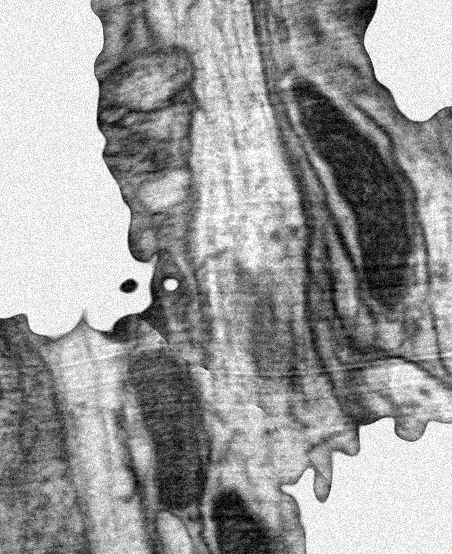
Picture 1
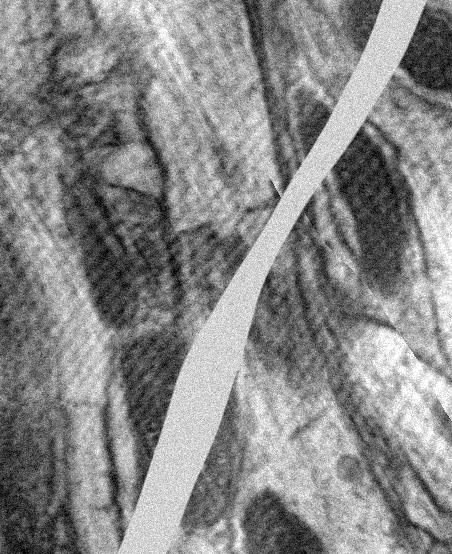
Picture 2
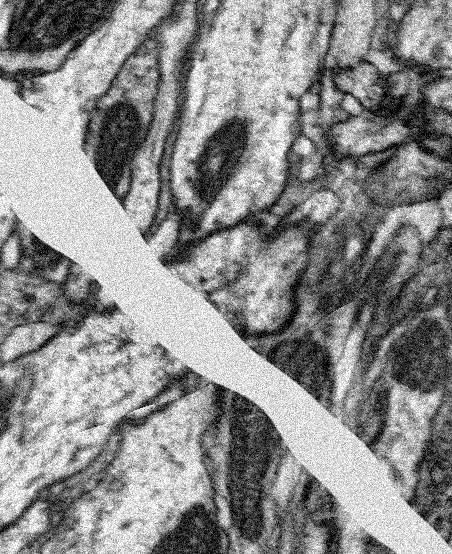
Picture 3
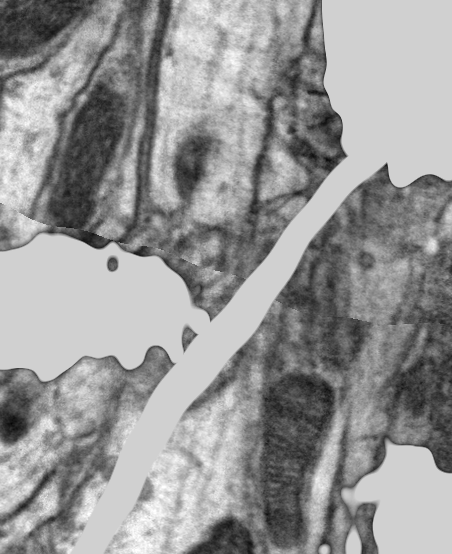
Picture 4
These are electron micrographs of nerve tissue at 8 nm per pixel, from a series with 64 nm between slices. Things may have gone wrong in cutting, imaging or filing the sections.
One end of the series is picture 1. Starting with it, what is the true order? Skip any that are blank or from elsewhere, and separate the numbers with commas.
1, 2, 4, 3

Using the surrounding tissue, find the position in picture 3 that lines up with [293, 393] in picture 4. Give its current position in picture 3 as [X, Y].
[290, 359]

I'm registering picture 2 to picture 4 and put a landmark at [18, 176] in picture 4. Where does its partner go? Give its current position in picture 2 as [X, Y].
[439, 207]

